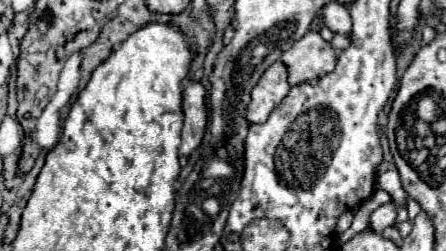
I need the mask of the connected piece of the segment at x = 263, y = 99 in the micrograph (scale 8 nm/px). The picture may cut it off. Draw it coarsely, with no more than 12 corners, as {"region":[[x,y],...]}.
{"region":[[272,63],[250,91],[248,123],[264,123],[288,95],[288,71]]}

